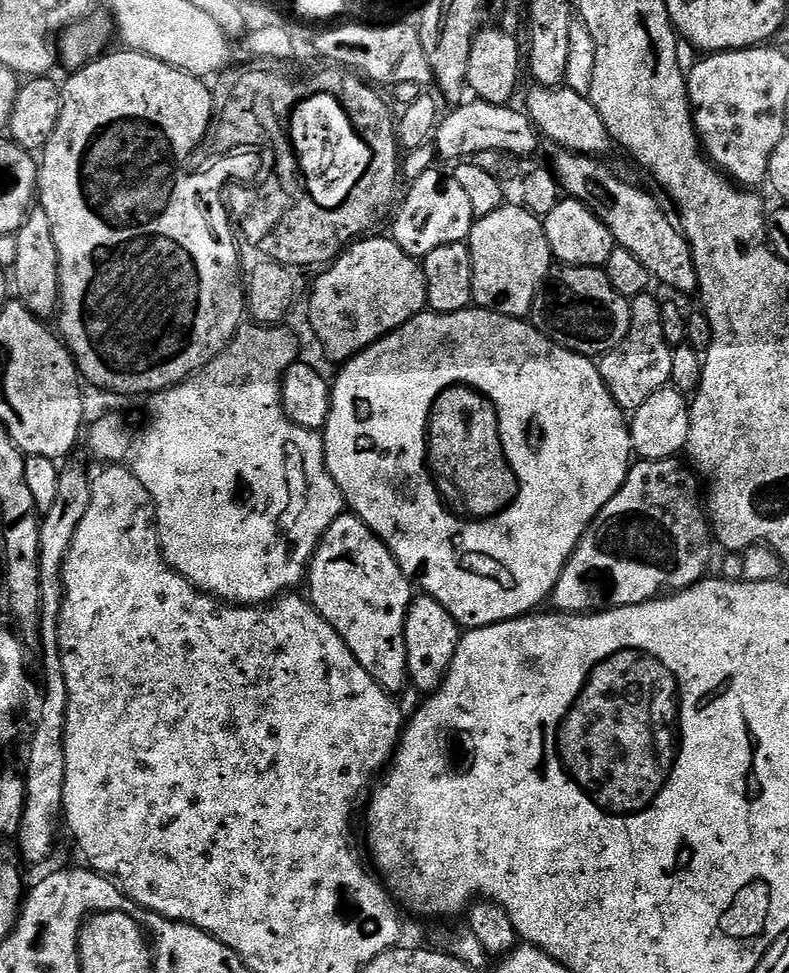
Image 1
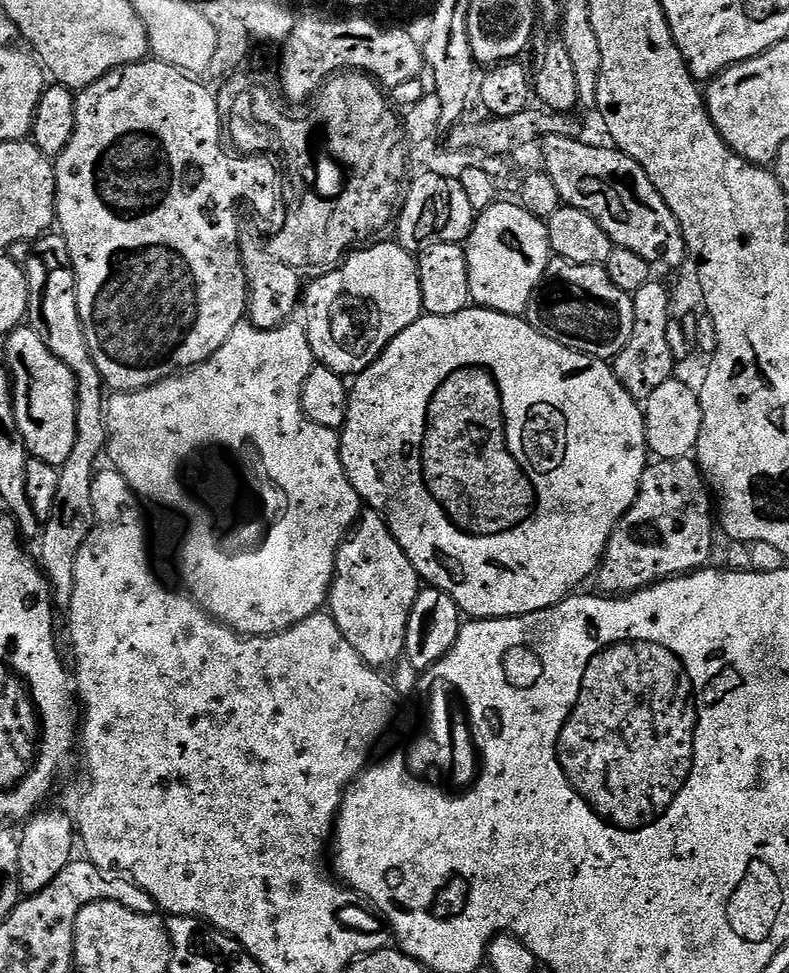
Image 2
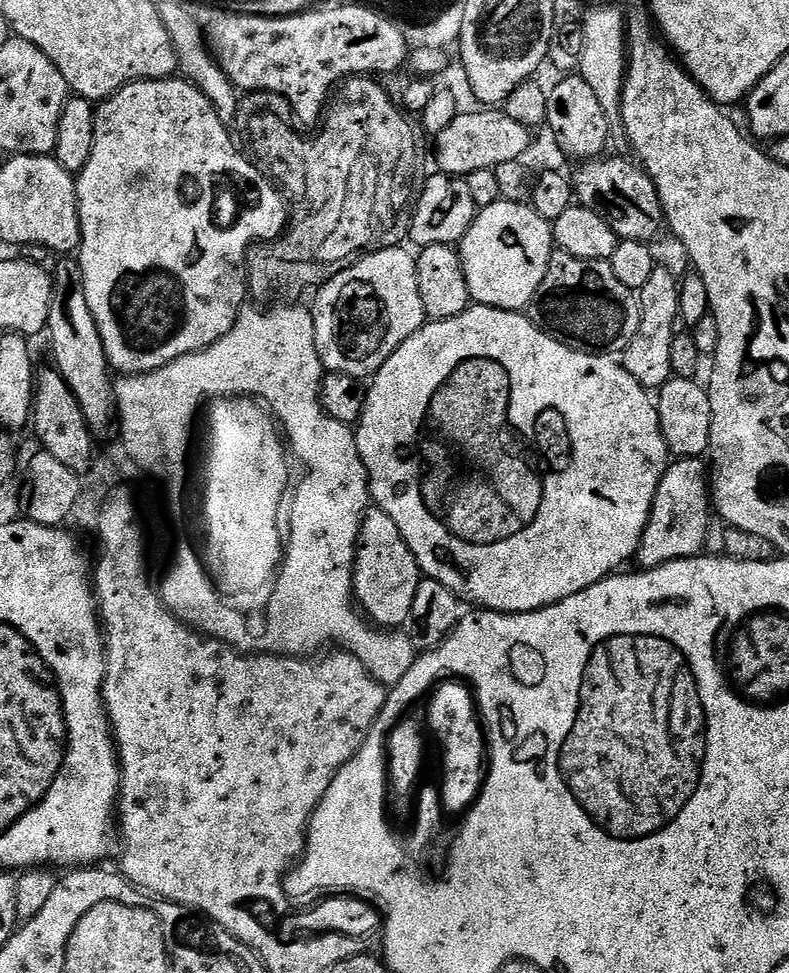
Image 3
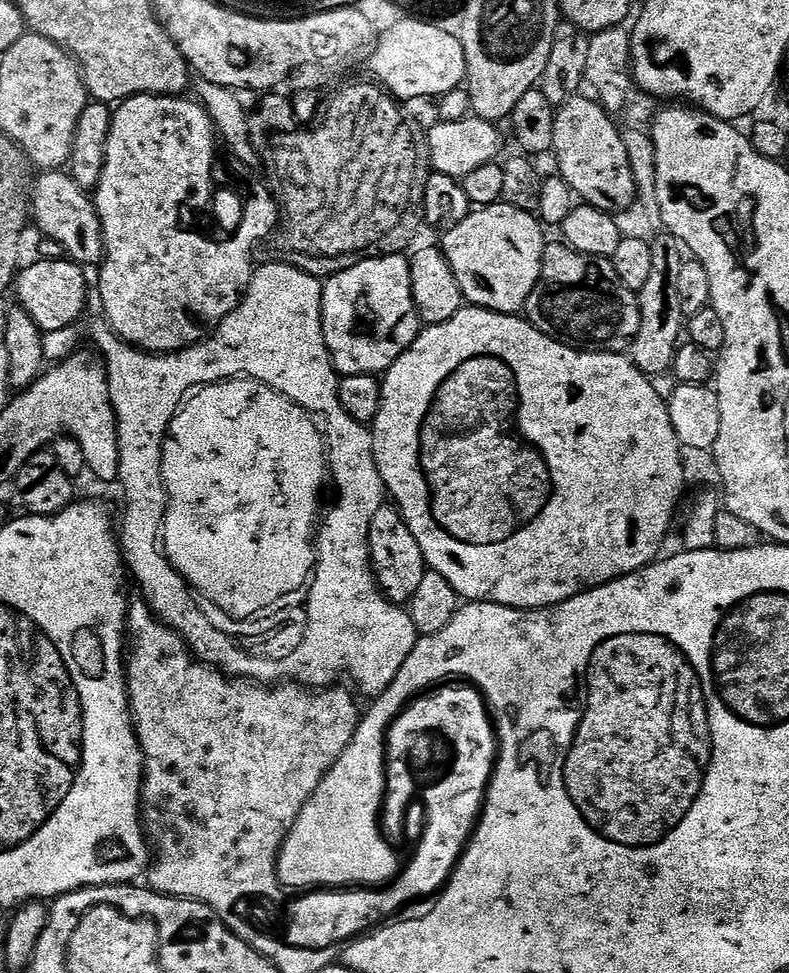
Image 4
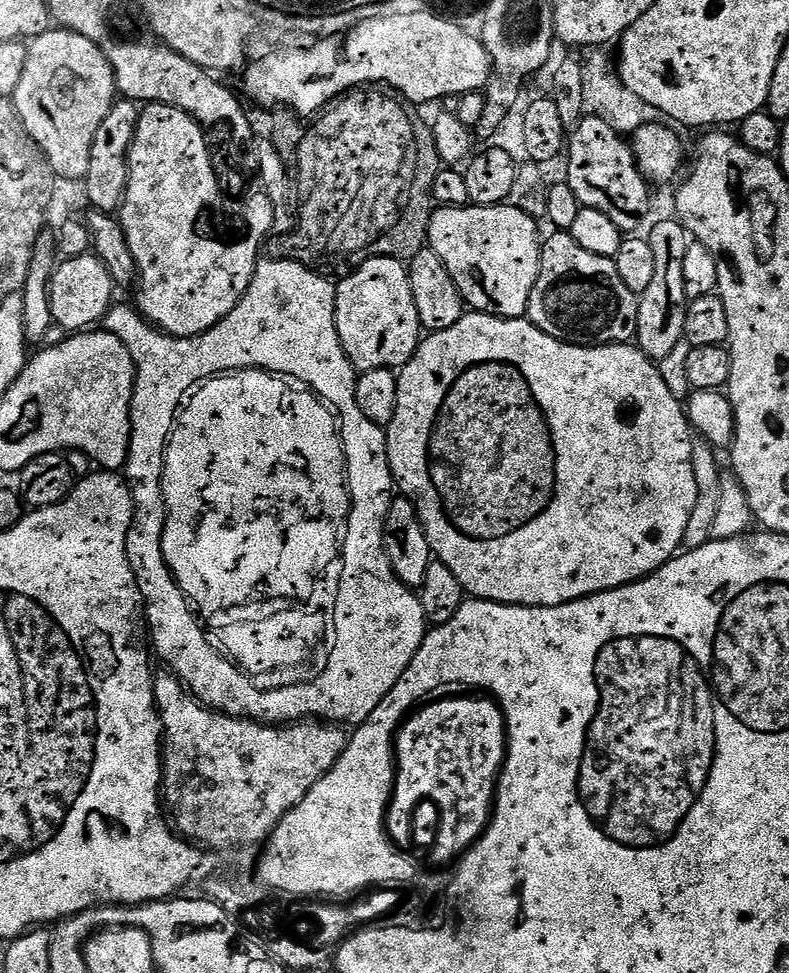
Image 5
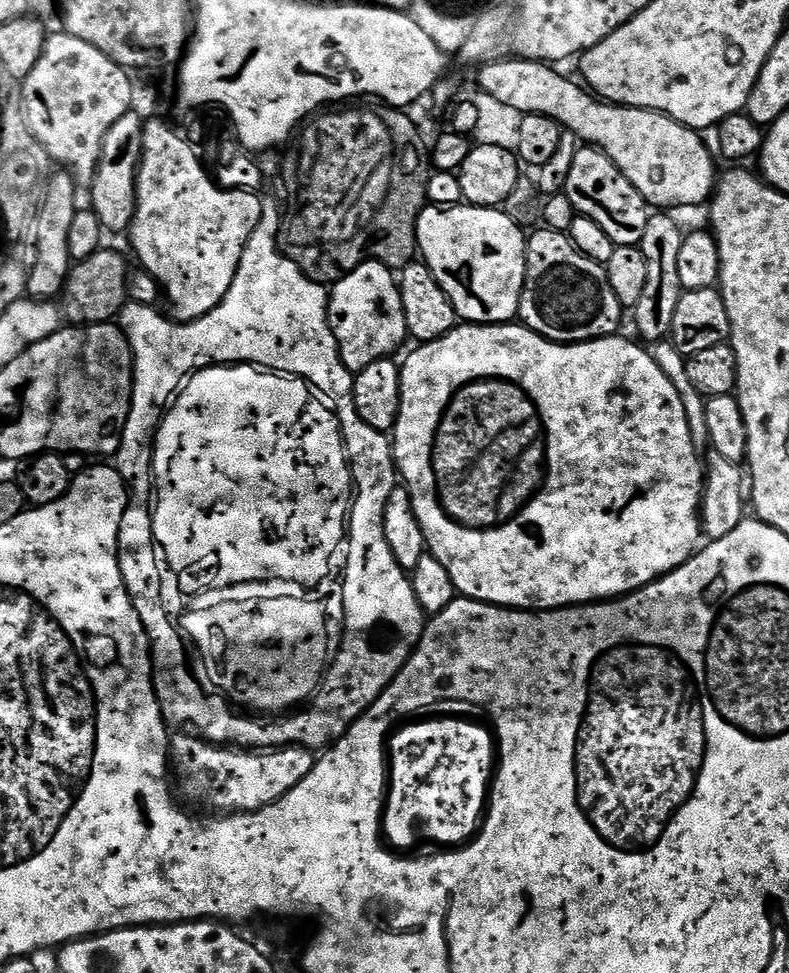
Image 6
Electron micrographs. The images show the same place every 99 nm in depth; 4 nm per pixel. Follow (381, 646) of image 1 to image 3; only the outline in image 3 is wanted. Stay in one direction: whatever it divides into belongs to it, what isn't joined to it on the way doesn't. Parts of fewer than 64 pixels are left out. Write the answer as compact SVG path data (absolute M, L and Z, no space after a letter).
M379 506L370 507L361 526L355 562L355 599L364 607L363 615L384 630L399 629L396 628L399 624L407 625L421 579L418 562L410 546L406 546L398 526L394 526Z

